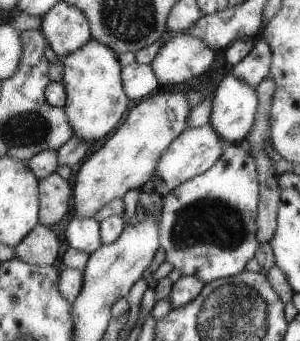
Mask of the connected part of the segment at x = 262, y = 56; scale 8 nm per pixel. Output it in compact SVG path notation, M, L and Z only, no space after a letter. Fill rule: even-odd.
M261 37L255 42L252 51L233 67L232 75L246 81L252 87L256 87L269 75L272 56L270 45Z

